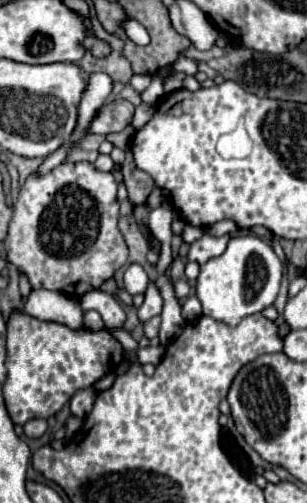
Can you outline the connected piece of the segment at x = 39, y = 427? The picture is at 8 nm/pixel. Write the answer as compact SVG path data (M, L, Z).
M30 419L30 421L24 425L26 437L42 437L46 429L48 429L46 419Z

